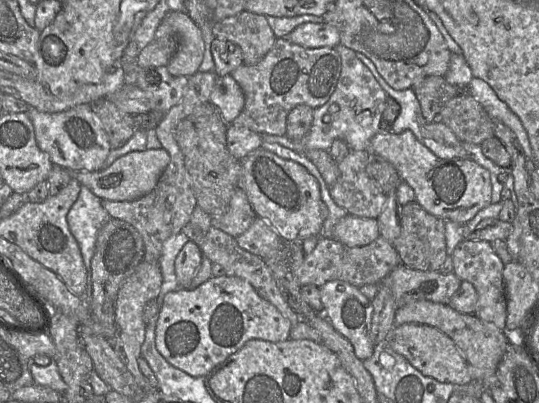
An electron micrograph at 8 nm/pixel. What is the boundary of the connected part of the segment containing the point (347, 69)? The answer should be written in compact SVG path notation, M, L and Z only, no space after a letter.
M341 43L335 49L341 57L340 77L330 99L323 106L314 109L309 133L300 141L291 140L287 135L261 134L263 142L278 143L301 154L311 150L329 151L336 139L344 140L353 151L370 150L372 138L381 131L381 118L388 95L352 49Z

